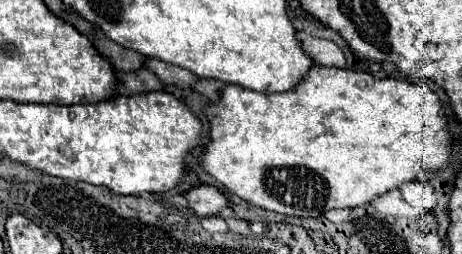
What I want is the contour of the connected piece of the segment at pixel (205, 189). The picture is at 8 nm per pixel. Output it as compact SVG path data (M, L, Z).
M198 185L186 193L188 205L198 215L220 215L222 211L230 209L228 197L210 185Z

